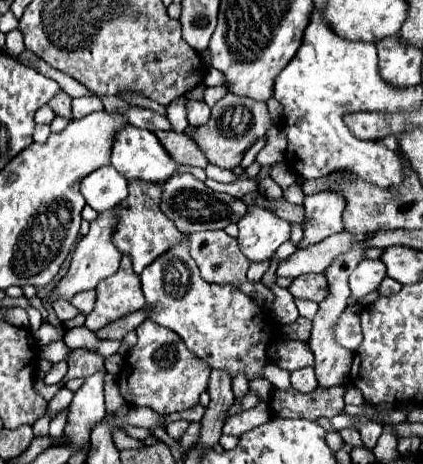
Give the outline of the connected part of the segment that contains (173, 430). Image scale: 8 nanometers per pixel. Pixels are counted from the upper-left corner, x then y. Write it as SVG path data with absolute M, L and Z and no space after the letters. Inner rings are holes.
M178 420L178 422L172 422L172 424L168 424L166 426L166 434L172 438L172 440L178 440L180 436L182 436L182 432L186 430L186 426L188 426L190 422L188 420Z

